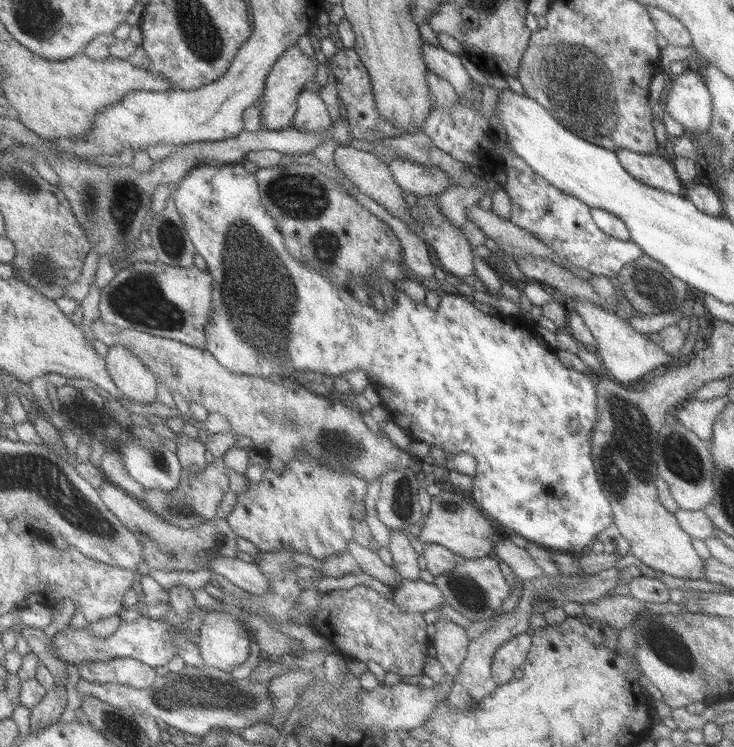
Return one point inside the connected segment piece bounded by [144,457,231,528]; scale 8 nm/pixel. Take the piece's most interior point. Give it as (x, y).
(195, 501)

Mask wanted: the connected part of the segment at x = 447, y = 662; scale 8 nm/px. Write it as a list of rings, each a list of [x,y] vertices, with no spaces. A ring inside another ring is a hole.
[[[437,619],[433,623],[435,634],[430,644],[435,650],[435,660],[443,667],[443,671],[453,678],[458,674],[461,660],[465,659],[468,638],[464,629],[457,623]]]

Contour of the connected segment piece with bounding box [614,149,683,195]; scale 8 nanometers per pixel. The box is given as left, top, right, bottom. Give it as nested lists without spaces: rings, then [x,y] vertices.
[[[622,149],[614,154],[619,165],[637,182],[666,191],[668,194],[682,193],[683,185],[677,178],[673,166],[658,154],[641,155]]]

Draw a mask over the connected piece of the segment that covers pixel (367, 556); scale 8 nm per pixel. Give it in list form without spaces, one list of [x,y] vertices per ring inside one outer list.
[[[351,541],[349,552],[357,559],[360,570],[369,574],[371,578],[395,589],[401,583],[401,576],[390,566],[385,565],[377,556],[376,551],[359,546],[358,542]]]

